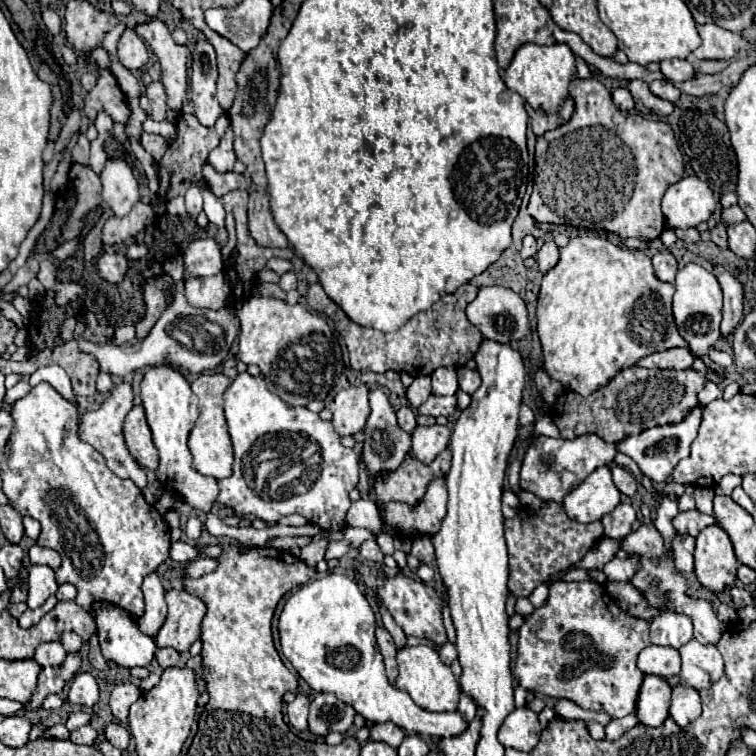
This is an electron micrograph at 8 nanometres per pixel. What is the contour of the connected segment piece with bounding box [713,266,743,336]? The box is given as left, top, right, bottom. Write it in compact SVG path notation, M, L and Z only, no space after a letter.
M715 266L713 274L717 276L725 298L721 336L729 336L743 318L743 286L725 266Z

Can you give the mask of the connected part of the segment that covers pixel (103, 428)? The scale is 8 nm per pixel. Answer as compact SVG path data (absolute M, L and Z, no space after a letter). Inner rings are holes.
M121 382L111 390L111 396L99 406L99 410L95 412L87 412L81 416L79 422L79 434L81 438L91 444L107 462L109 470L113 470L119 478L129 478L133 480L133 484L137 488L145 488L147 486L147 476L143 472L143 468L133 460L133 456L127 454L125 450L125 442L123 442L123 420L129 414L129 410L133 408L133 384L131 382Z

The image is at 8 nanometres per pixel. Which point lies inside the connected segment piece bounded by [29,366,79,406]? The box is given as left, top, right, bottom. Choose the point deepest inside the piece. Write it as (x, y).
(54, 375)

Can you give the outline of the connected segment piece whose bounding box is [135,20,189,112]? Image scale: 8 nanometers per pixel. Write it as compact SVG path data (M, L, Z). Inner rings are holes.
M161 20L137 24L135 32L151 46L161 62L161 82L167 90L167 106L179 112L187 94L187 54L185 46L177 46L169 28Z

